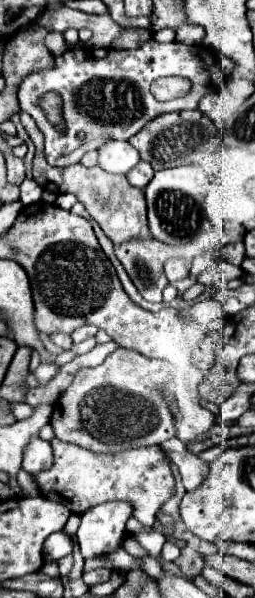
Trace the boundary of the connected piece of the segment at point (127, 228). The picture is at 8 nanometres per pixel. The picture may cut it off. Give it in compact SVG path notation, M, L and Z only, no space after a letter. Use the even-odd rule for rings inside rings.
M20 111L20 121L36 147L34 181L38 181L38 185L42 189L48 189L52 193L74 193L78 197L78 201L84 203L90 217L102 227L106 237L110 237L110 241L116 245L126 239L134 239L134 237L152 237L146 227L146 201L144 201L142 189L132 187L128 183L126 175L112 175L112 173L102 171L100 167L88 169L88 167L76 163L72 167L58 169L58 167L48 165L44 159L44 139L42 139L42 133L38 131L34 119L30 119L30 115L26 115L26 111Z

